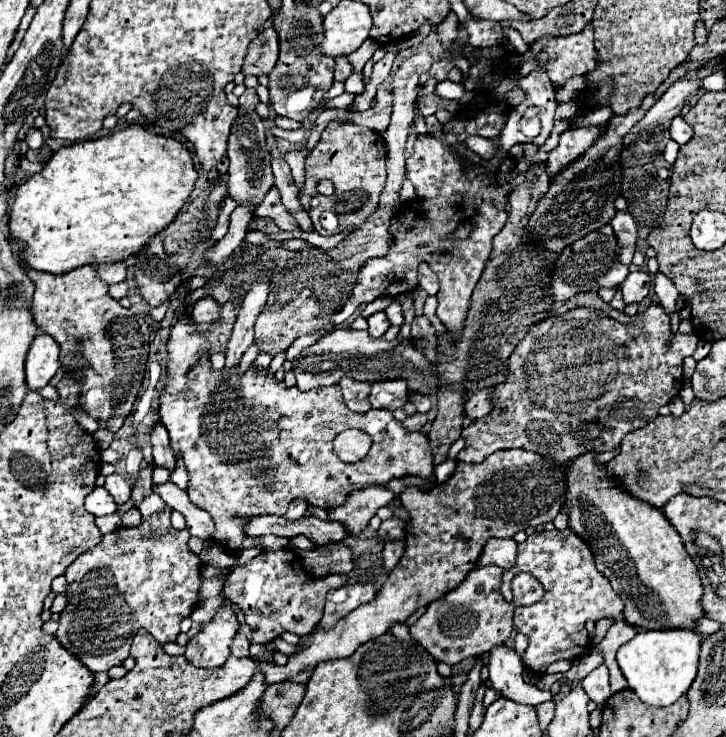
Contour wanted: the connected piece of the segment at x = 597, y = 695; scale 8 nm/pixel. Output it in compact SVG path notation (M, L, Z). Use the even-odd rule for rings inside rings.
M602 664L596 670L592 670L584 680L582 680L582 688L586 690L586 694L590 696L590 700L594 700L598 706L604 706L604 702L610 698L610 686L608 686L608 668Z

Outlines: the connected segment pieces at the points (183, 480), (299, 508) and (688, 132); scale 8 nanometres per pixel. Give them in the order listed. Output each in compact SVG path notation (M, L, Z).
M178 460L176 470L172 472L172 478L170 478L170 480L172 480L176 486L180 486L180 488L186 488L186 486L188 486L188 472L186 472L182 460Z
M294 500L294 502L290 502L288 512L284 514L284 518L288 518L288 520L302 518L302 516L304 516L304 512L306 512L306 508L308 508L308 504L306 504L304 500Z
M682 116L672 118L672 122L670 122L670 136L678 144L686 144L692 138L692 128L682 120Z

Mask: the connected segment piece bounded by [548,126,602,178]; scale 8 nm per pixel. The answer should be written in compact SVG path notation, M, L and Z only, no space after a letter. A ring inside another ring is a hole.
M596 126L576 128L576 130L568 128L560 136L558 148L548 154L548 174L550 174L550 178L554 178L560 170L564 170L570 162L574 162L582 152L586 152L600 134L602 134L602 130L596 128Z

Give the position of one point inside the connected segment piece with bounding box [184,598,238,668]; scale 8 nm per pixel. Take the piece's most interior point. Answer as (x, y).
(210, 647)

